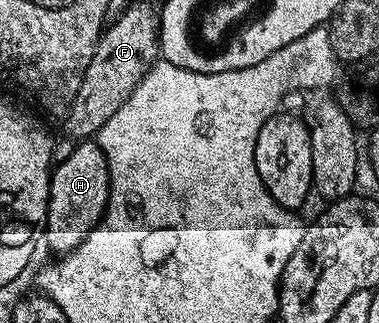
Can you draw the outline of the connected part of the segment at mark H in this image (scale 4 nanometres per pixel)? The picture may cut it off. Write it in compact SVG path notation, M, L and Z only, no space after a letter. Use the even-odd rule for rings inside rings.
M76 142L73 153L65 161L54 164L47 198L46 230L51 230L51 243L62 249L74 248L81 242L107 210L111 178L107 172L107 158L98 142Z

